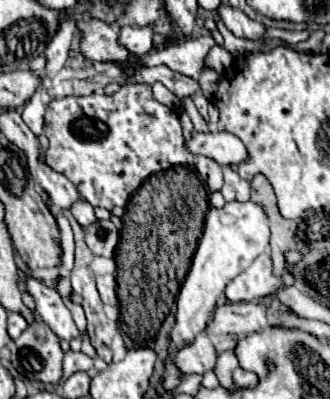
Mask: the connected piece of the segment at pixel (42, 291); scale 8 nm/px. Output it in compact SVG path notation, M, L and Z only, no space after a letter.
M27 275L23 281L25 291L35 299L37 303L37 315L51 327L51 331L59 337L59 339L75 339L79 337L79 331L73 323L71 311L63 305L59 293L53 287L47 287L45 283L37 281L35 277Z

